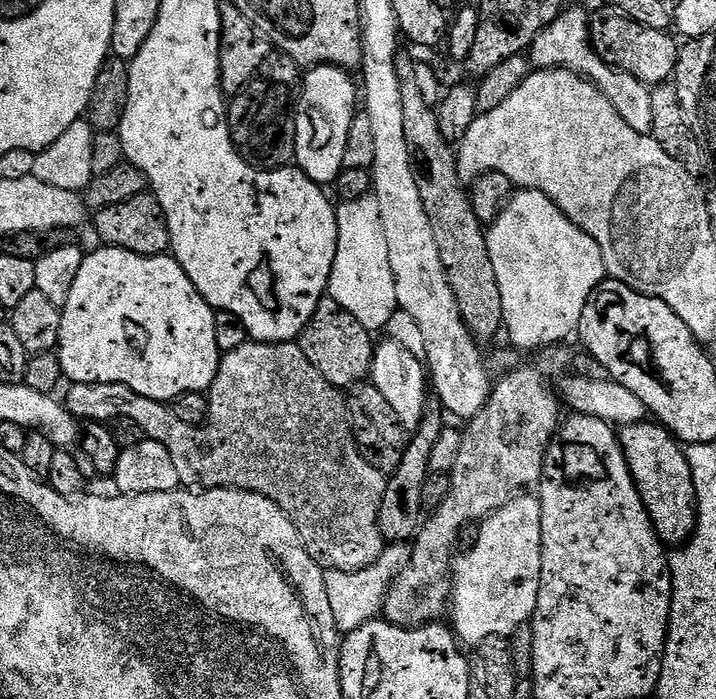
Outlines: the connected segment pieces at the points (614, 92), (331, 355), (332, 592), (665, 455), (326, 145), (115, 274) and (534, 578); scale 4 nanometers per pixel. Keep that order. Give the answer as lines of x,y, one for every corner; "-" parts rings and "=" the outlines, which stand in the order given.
565,7
563,14
550,26
536,36
530,49
530,64
533,69
566,68
569,72
577,73
585,80
591,80
599,92
616,107
618,114
622,114
622,122
630,126
630,130
651,133
654,114
652,113
652,94
647,84
641,84
630,74
613,68
592,48
590,39
590,16
580,8
=
325,298
320,302
320,308
310,318
298,337
302,354
310,358
314,370
326,378
335,388
351,389
353,386
367,381
372,371
372,353
374,351
373,333
362,326
362,323
351,316
338,302
=
388,544
384,553
370,566
357,572
328,570
324,573
326,582
326,598
330,598
330,611
334,614
336,630
347,634
358,630
362,625
377,619
384,611
384,596
394,582
394,578
408,563
410,548
408,544
=
656,422
648,423
623,425
618,432
620,448
661,544
687,544
696,533
696,491
688,457
685,449
667,428
=
317,64
307,69
302,80
300,101
296,104
296,158
300,171
305,172
315,184
332,186
344,171
346,134
350,134
350,122
358,111
358,84
351,80
349,73
333,64
=
100,246
97,249
97,252
89,251
85,255
82,262
82,270
78,270
78,278
74,278
74,287
70,290
70,298
66,298
60,314
62,318
62,330
60,331
58,355
65,377
73,384
101,384
102,382
110,382
111,384
130,386
130,390
134,390
151,400
159,400
161,402
171,402
176,397
187,392
207,393
218,374
222,359
222,354
218,350
218,342
214,338
216,312
204,301
202,294
198,294
194,282
190,282
190,278
186,274
186,270
182,270
182,266
176,261
176,257
171,254
139,256
121,248
=
517,495
483,521
479,530
478,542
455,561
452,577
451,627
464,646
475,646
495,636
507,638
515,628
529,623
540,589
542,518
535,495

